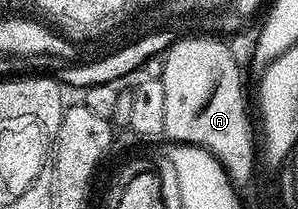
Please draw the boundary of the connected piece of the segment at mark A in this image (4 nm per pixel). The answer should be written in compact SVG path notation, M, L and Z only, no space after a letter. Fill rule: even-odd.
M198 32L172 41L165 51L160 73L164 84L164 134L175 143L207 150L225 168L235 187L243 188L254 174L254 134L250 131L250 114L246 111L246 94L242 91L243 67L233 59L229 45L221 40L221 37Z

